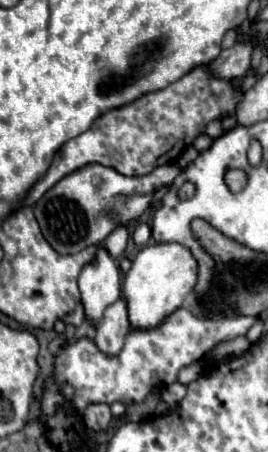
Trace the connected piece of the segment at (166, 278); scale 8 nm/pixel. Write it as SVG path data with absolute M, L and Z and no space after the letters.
M152 242L132 262L130 272L124 278L122 294L128 302L128 318L132 328L152 328L168 314L182 306L186 294L190 294L198 280L198 264L192 252L178 242Z

